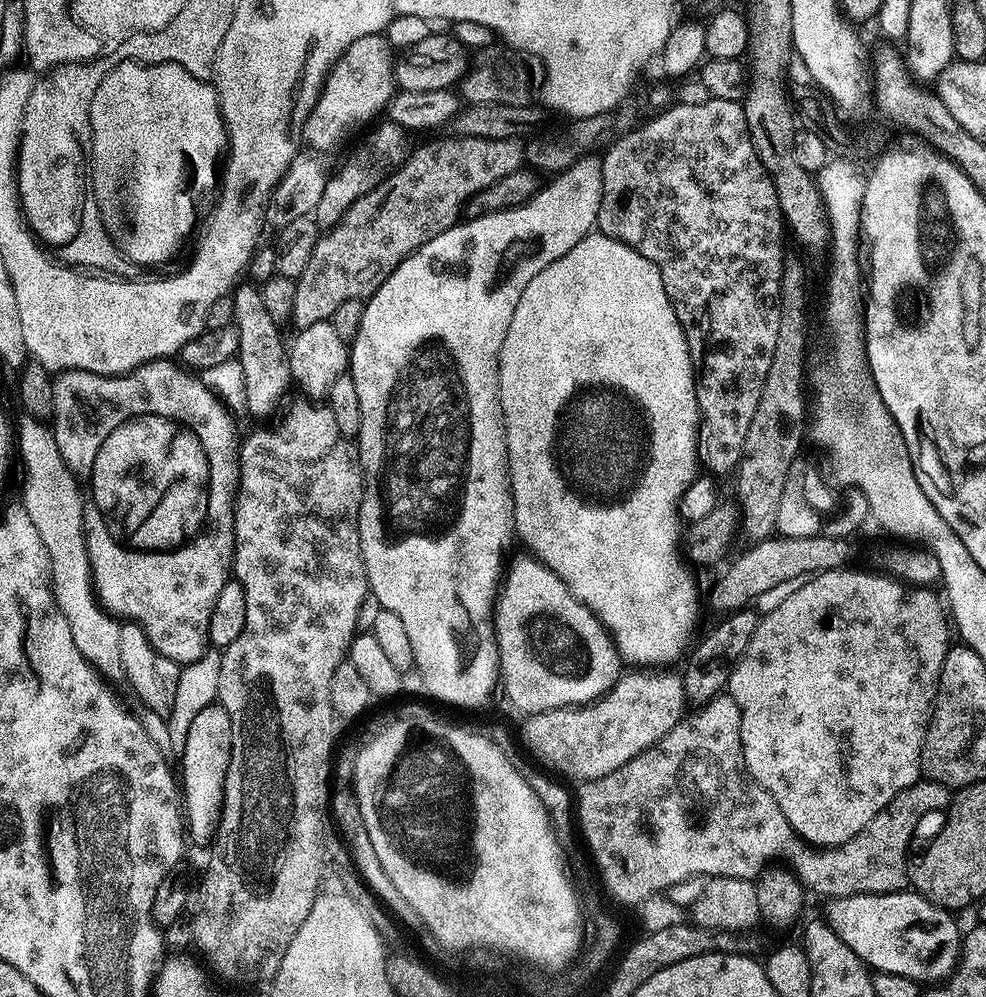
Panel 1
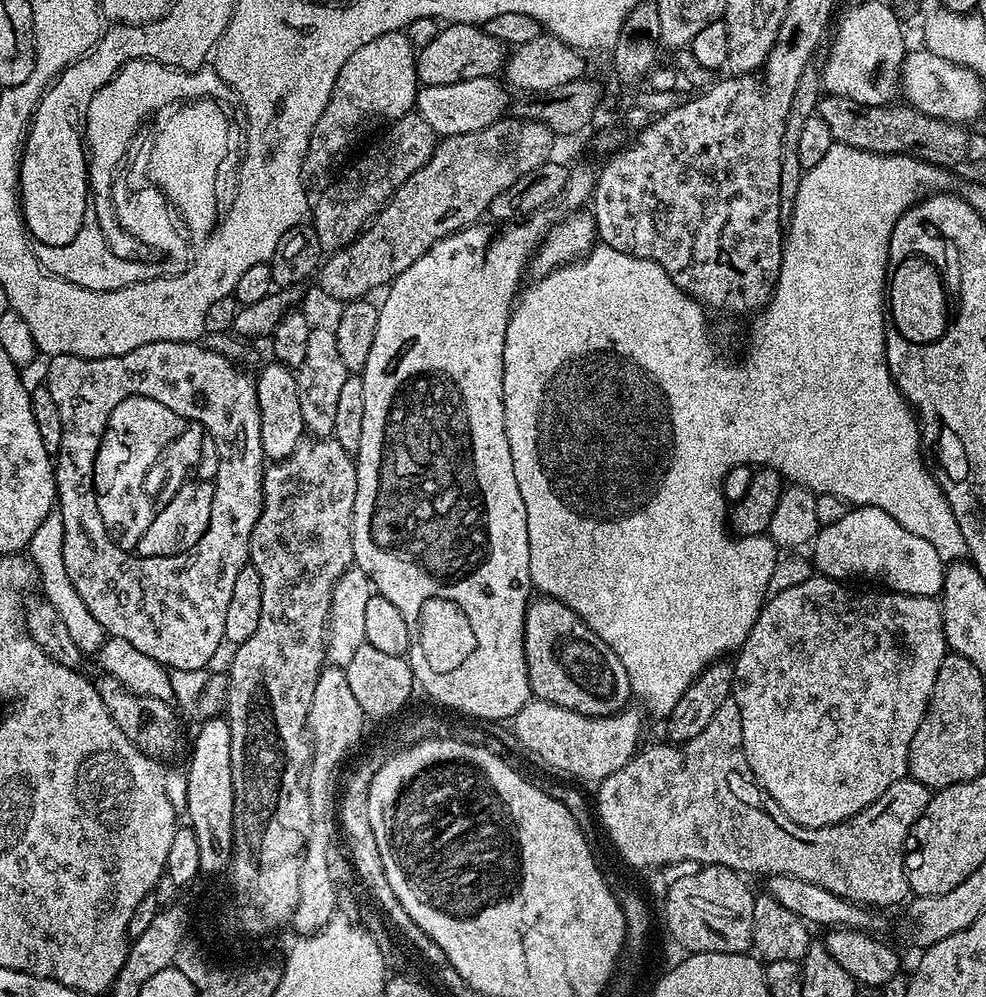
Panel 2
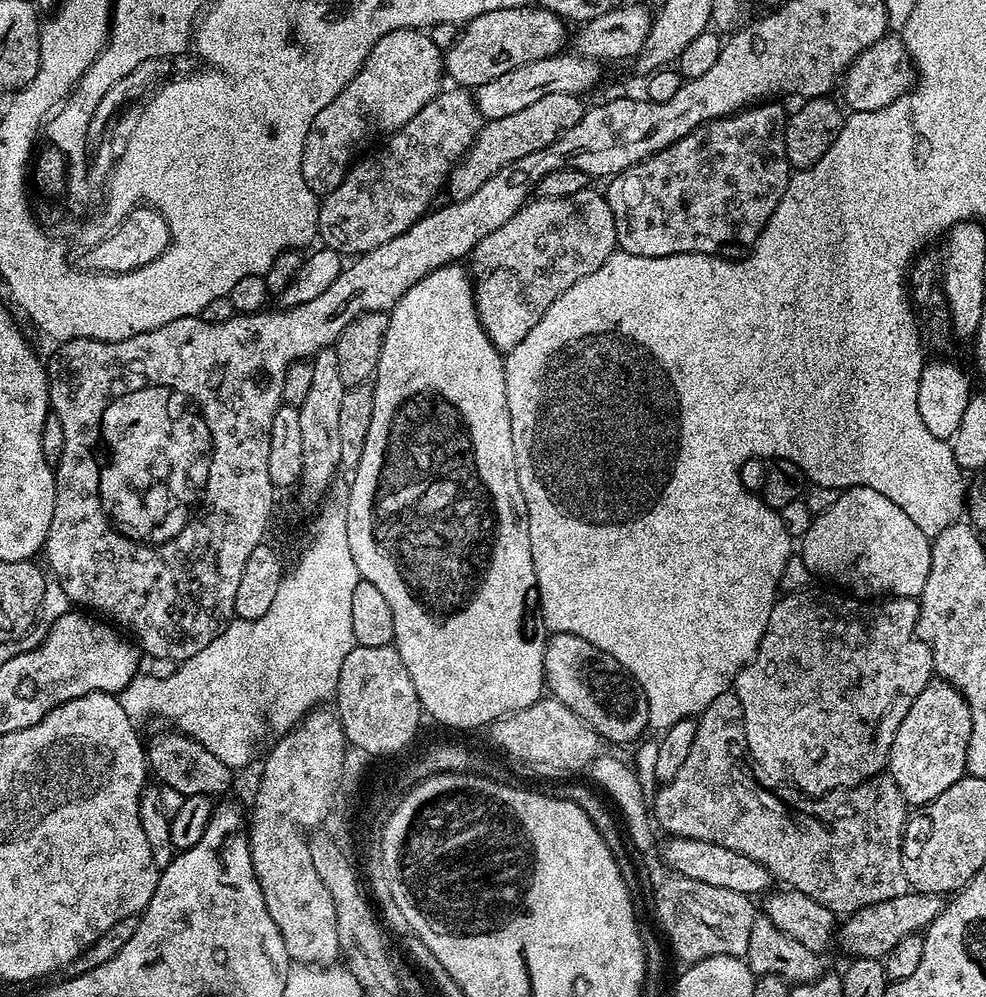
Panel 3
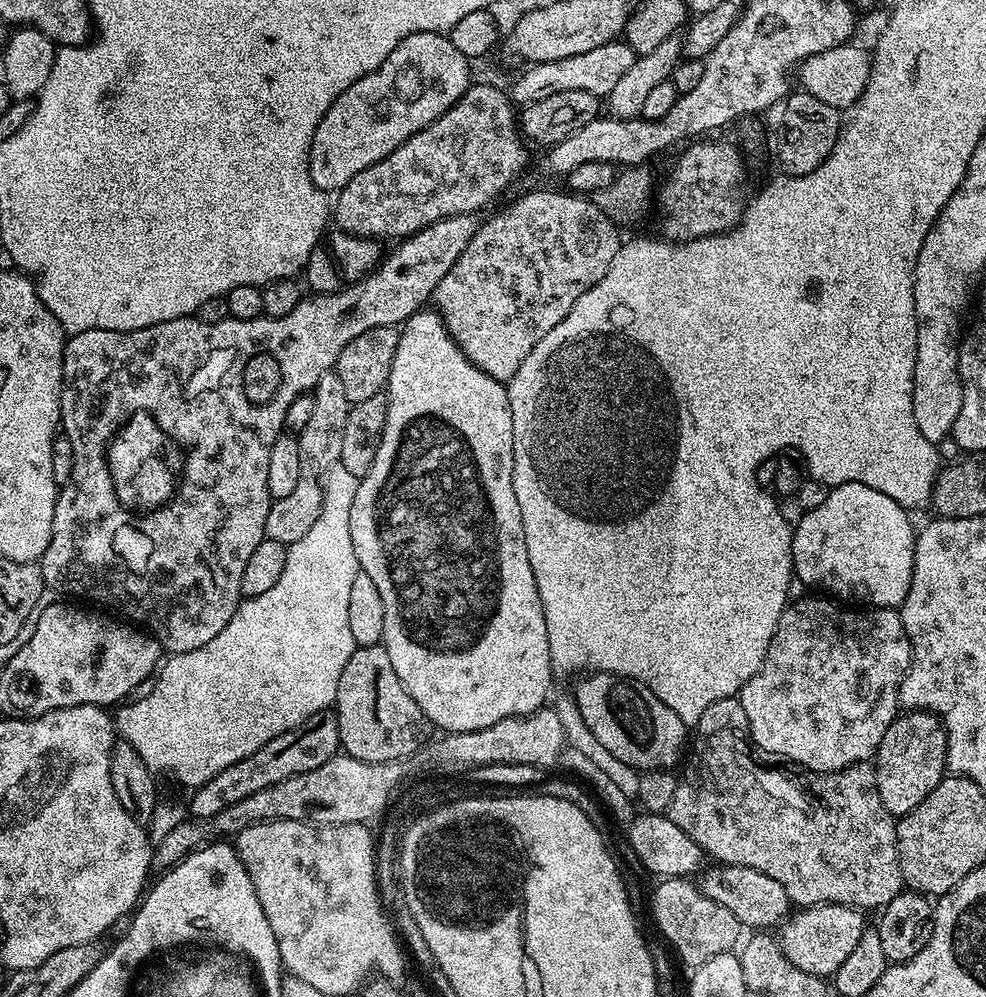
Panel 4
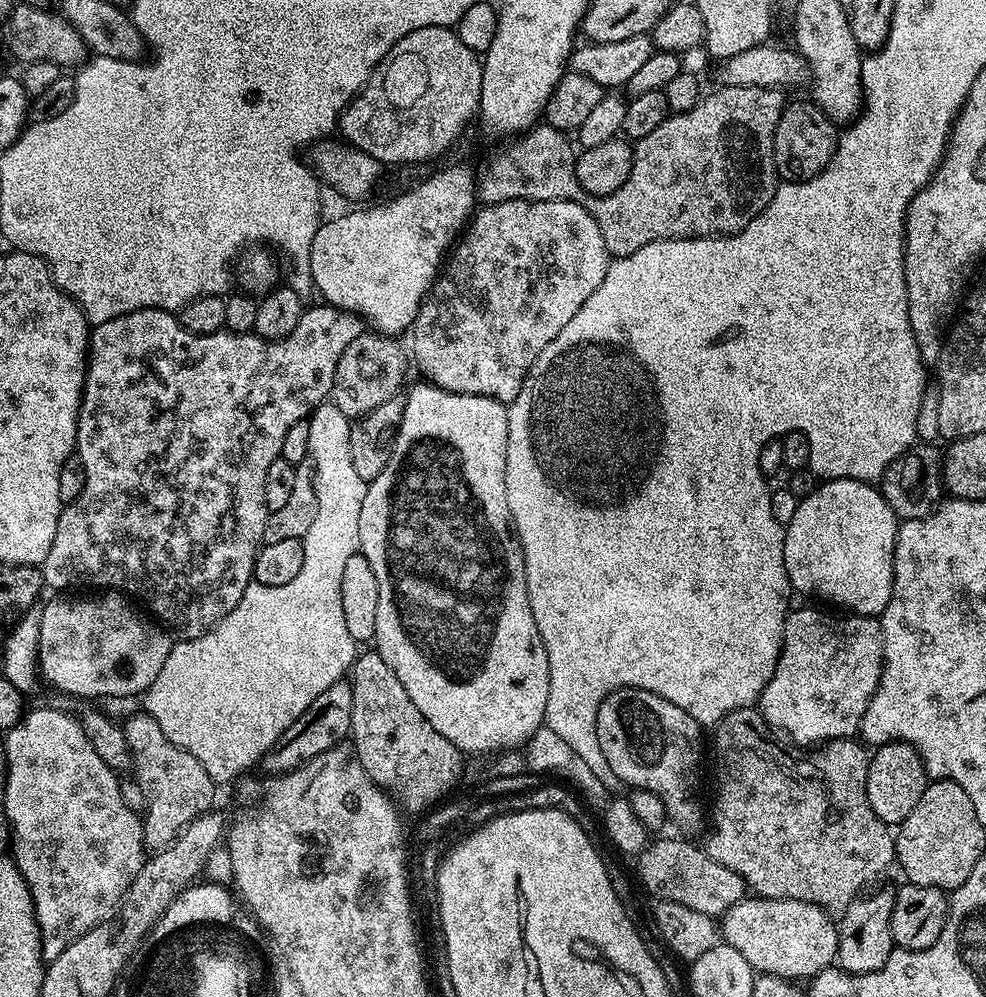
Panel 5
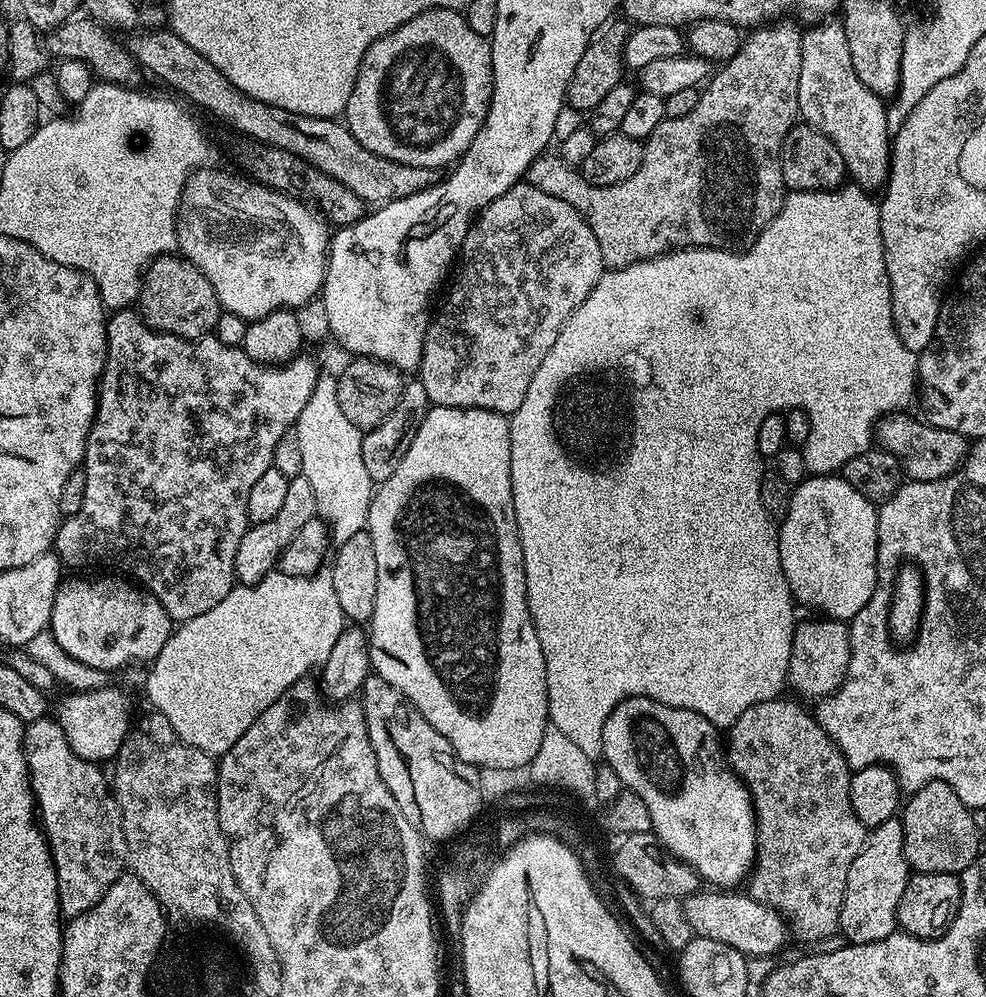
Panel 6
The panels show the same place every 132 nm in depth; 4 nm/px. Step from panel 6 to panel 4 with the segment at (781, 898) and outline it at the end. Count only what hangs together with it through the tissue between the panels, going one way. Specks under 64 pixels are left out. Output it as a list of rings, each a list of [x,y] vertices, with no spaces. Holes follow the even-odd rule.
[[[736,696],[722,698],[714,702],[714,706],[706,706],[706,711],[698,718],[694,726],[696,737],[691,737],[692,753],[688,756],[688,765],[684,768],[684,776],[679,777],[674,790],[674,802],[670,802],[666,815],[678,826],[678,830],[686,830],[686,834],[694,842],[698,842],[705,857],[714,859],[720,864],[733,864],[734,866],[747,866],[756,868],[762,874],[770,874],[774,882],[780,883],[788,895],[789,901],[796,906],[809,906],[818,904],[844,904],[846,907],[867,910],[866,908],[883,909],[885,904],[891,902],[900,892],[905,891],[906,885],[902,878],[902,870],[898,862],[898,850],[896,849],[897,821],[882,806],[882,794],[878,794],[878,782],[876,781],[876,769],[871,763],[851,764],[849,768],[843,768],[840,772],[813,772],[812,796],[800,788],[800,784],[788,772],[780,768],[767,768],[756,761],[757,753],[754,751],[752,735],[750,734],[750,722],[746,722],[746,710],[742,710],[739,699]]]

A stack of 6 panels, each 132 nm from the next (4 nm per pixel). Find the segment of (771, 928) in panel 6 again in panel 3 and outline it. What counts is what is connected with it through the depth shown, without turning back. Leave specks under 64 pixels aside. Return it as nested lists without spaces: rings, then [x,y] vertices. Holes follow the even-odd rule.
[[[909,891],[887,902],[875,903],[851,913],[838,930],[838,938],[850,955],[863,958],[882,958],[894,948],[904,937],[925,931],[932,924],[937,914],[941,912],[944,902],[941,897],[927,895],[925,892]]]

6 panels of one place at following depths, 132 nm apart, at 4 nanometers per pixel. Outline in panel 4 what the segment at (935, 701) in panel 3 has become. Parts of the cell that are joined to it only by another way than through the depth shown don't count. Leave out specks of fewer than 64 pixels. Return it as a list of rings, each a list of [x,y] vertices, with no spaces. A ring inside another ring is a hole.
[[[908,710],[897,715],[893,719],[892,725],[882,734],[882,742],[876,748],[874,757],[874,767],[876,769],[876,781],[878,782],[878,794],[882,794],[882,806],[894,818],[899,818],[910,814],[938,786],[938,782],[943,780],[948,767],[948,735],[944,729],[944,723],[940,717],[932,712],[922,712],[919,710]]]

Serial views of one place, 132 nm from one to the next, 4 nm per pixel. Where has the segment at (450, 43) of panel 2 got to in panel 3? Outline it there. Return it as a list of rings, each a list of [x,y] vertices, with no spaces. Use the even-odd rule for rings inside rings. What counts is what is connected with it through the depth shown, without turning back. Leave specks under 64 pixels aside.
[[[521,6],[490,10],[467,21],[459,29],[456,41],[443,53],[447,79],[452,79],[453,85],[465,90],[475,90],[506,74],[506,70],[518,70],[518,66],[557,55],[563,49],[560,47],[568,36],[560,19],[557,13],[548,8]]]

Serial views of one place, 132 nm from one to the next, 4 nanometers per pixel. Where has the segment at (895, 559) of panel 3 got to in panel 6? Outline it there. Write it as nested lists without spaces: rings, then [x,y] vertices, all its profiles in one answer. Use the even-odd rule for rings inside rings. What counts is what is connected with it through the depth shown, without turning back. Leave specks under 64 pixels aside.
[[[836,474],[809,475],[792,488],[784,521],[780,520],[779,538],[782,570],[797,605],[813,608],[813,613],[829,620],[850,622],[874,594],[876,551],[878,550],[877,505],[866,499],[850,482]]]

